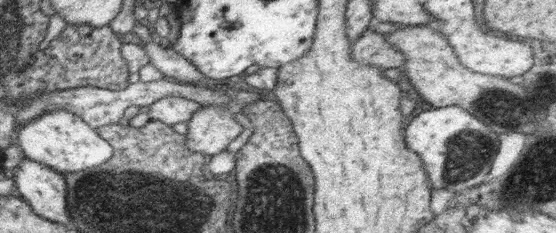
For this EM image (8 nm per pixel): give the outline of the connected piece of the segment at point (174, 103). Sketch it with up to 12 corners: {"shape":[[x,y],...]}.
{"shape":[[169,94],[150,106],[150,121],[173,127],[202,108],[197,101]]}

